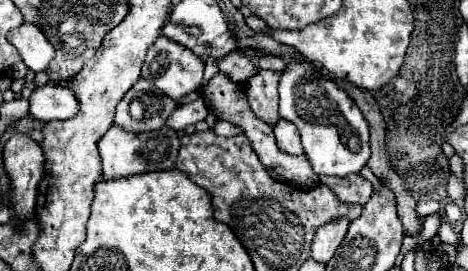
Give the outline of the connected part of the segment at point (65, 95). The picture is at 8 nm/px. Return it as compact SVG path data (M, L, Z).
M44 85L30 97L30 117L40 121L72 119L78 113L78 99L74 91L60 85Z

